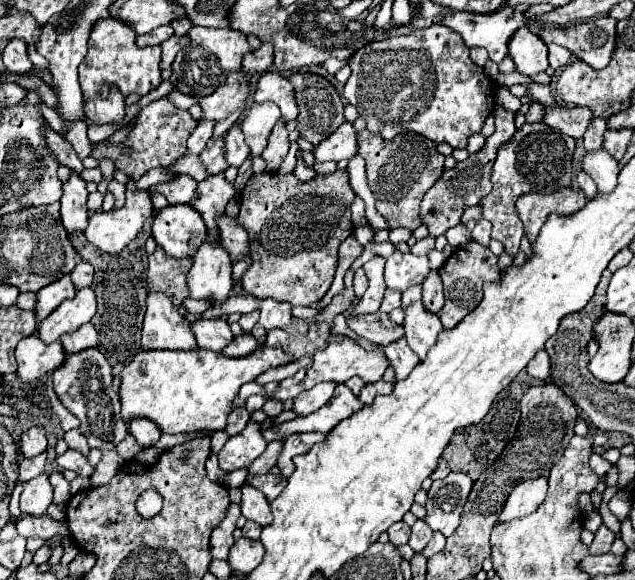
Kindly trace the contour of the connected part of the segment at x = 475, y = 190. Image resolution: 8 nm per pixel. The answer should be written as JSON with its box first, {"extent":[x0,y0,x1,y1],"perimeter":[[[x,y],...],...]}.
{"extent":[421,106,515,236],"perimeter":[[[497,106],[495,112],[495,132],[489,136],[483,144],[483,148],[475,154],[469,154],[467,160],[457,162],[455,168],[449,168],[441,174],[441,178],[427,190],[423,202],[421,202],[421,220],[429,228],[431,236],[441,236],[449,228],[461,224],[461,216],[469,206],[479,204],[489,192],[491,192],[491,166],[495,162],[495,154],[503,142],[507,142],[515,134],[515,112],[505,110],[503,106]]]}

